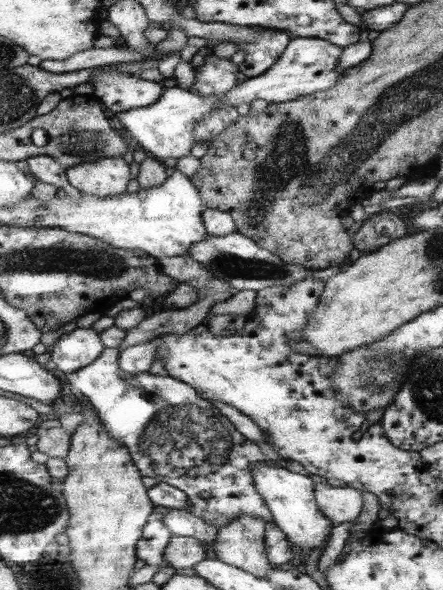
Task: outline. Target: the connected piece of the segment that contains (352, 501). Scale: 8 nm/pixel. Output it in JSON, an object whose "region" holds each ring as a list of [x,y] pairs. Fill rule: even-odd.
{"region":[[[315,484],[317,505],[334,524],[355,520],[362,512],[362,492],[350,487]]]}

